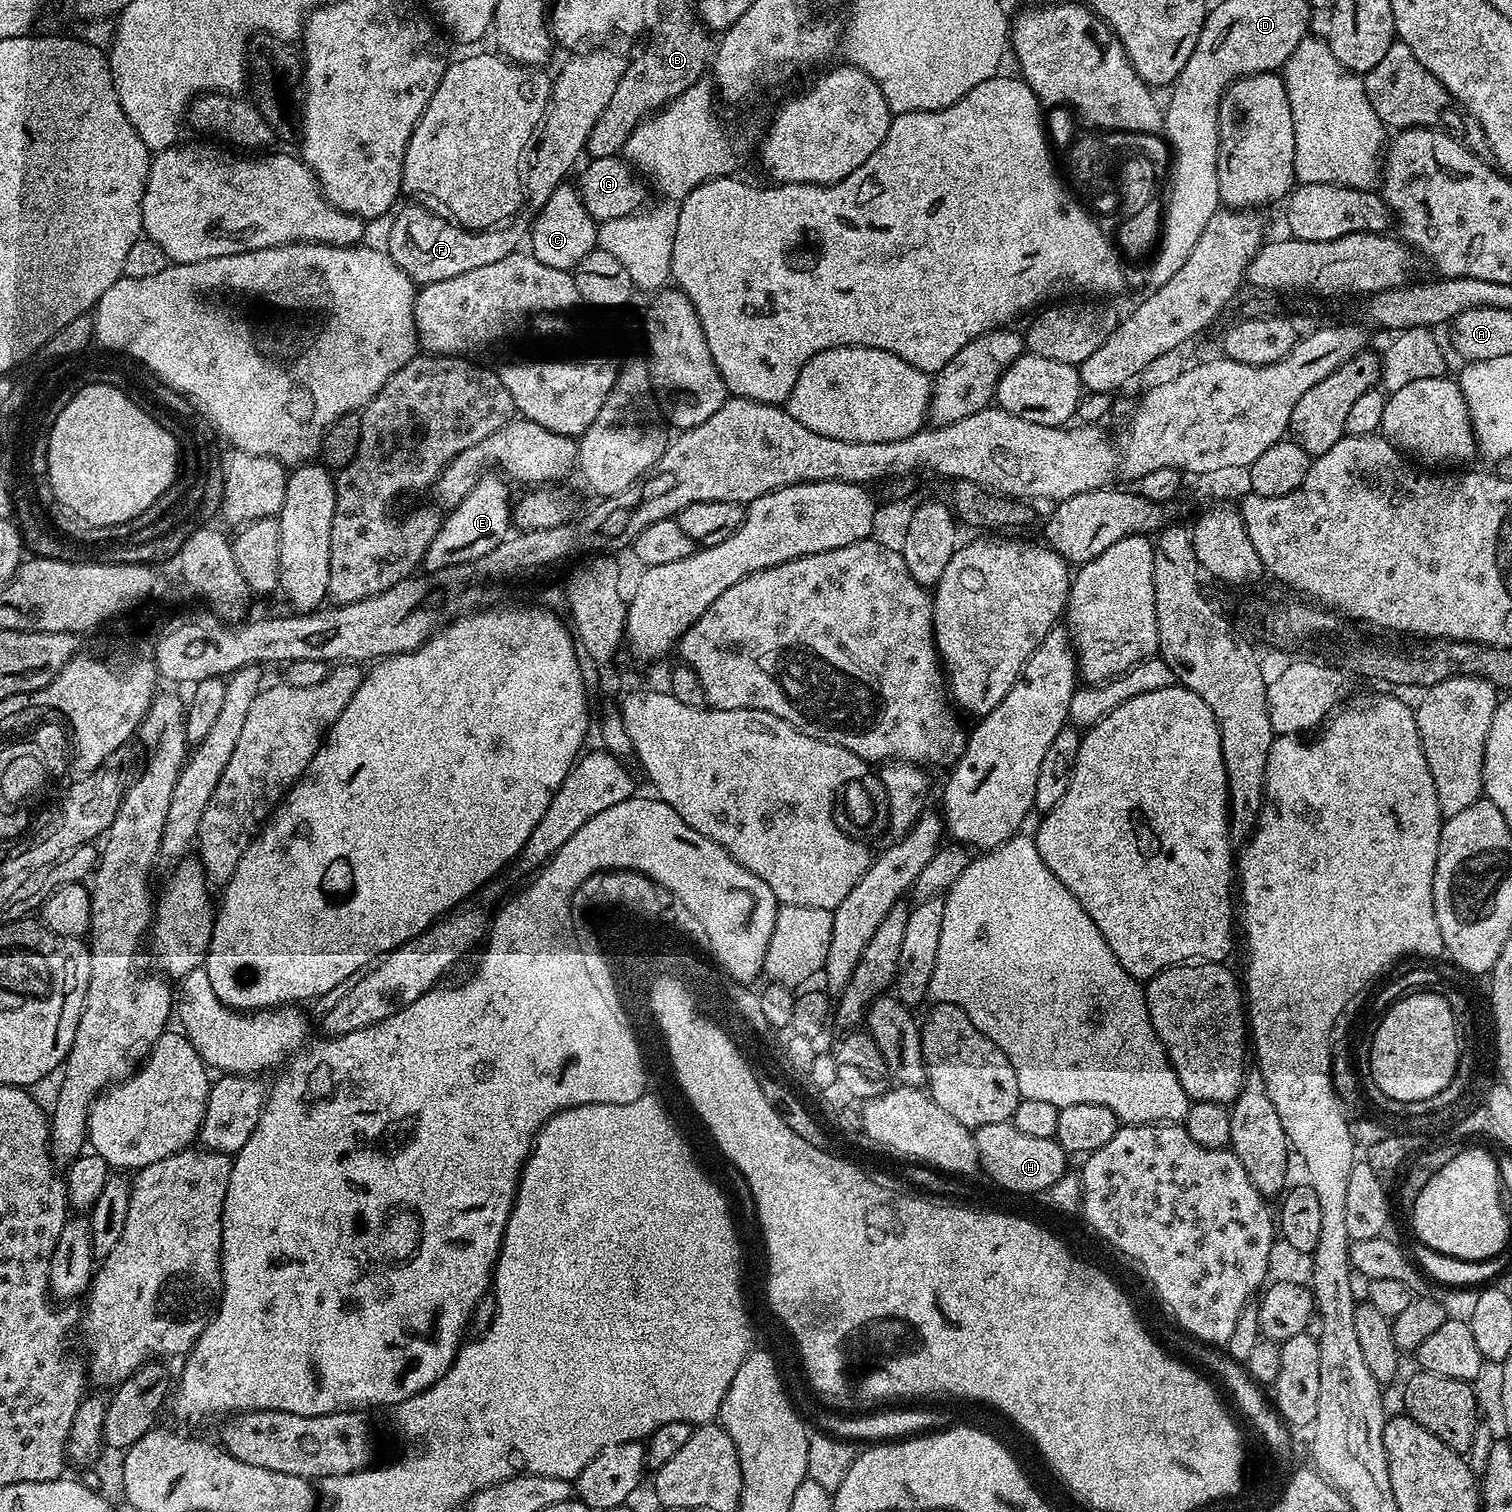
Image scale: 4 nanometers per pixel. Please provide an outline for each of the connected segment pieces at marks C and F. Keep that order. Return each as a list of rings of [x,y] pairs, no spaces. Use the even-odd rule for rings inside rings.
[[[565,182],[559,184],[546,198],[546,206],[542,206],[536,213],[536,221],[532,224],[532,248],[530,255],[538,258],[542,266],[554,266],[563,272],[575,269],[586,254],[590,254],[592,249],[597,247],[596,230],[598,222],[586,210],[586,206],[580,197],[580,189],[575,183]]]
[[[412,203],[416,204],[408,204],[404,209],[401,207],[391,217],[393,220],[388,228],[386,251],[392,261],[417,285],[442,282],[442,278],[458,278],[458,274],[479,270],[481,266],[491,266],[493,262],[499,262],[521,247],[520,232],[516,228],[508,228],[512,226],[473,230],[447,219],[444,221],[430,209],[423,208],[420,205],[423,203]]]

